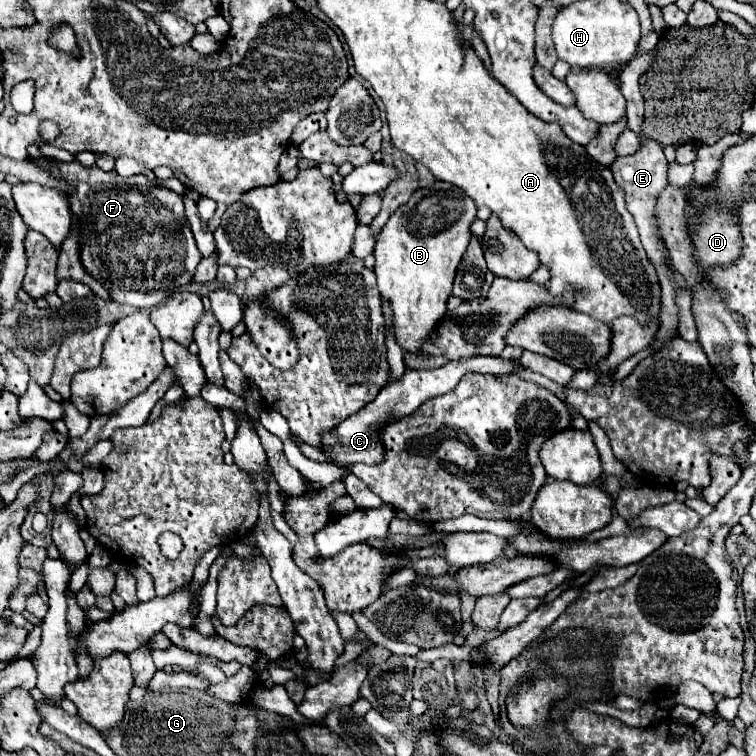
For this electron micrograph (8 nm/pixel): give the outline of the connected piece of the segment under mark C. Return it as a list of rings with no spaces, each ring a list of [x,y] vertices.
[[[496,356],[496,358],[464,358],[464,362],[448,362],[434,370],[406,370],[402,378],[386,384],[384,390],[380,390],[380,394],[368,406],[364,406],[364,410],[358,410],[356,414],[352,414],[352,418],[346,418],[344,422],[340,422],[336,426],[338,442],[334,446],[322,446],[322,452],[330,460],[334,460],[338,466],[348,466],[354,462],[376,466],[376,462],[384,462],[384,444],[380,442],[380,426],[384,426],[384,422],[416,412],[418,406],[428,398],[434,398],[438,394],[452,390],[468,372],[502,376],[502,374],[518,372],[520,368],[522,368],[520,360],[504,360]]]

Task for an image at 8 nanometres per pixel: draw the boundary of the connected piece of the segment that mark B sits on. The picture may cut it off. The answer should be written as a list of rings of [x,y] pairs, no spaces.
[[[440,184],[436,190],[418,190],[406,206],[400,206],[386,226],[380,230],[374,248],[374,274],[378,290],[392,308],[392,330],[402,352],[422,354],[424,342],[432,340],[436,322],[446,314],[446,302],[452,294],[452,282],[456,268],[462,260],[464,250],[470,242],[470,224],[476,220],[476,204],[460,190],[450,184]]]

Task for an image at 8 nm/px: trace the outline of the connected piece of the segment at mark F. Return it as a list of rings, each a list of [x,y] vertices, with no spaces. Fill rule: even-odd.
[[[36,162],[42,168],[48,168],[54,176],[66,178],[70,182],[70,188],[74,192],[70,194],[70,208],[74,216],[82,222],[82,264],[86,270],[98,278],[104,288],[108,290],[110,298],[120,302],[120,304],[132,304],[136,308],[148,308],[148,306],[158,306],[164,302],[164,298],[170,294],[170,290],[184,286],[192,280],[192,274],[202,260],[202,254],[194,242],[190,224],[184,214],[184,200],[180,194],[160,188],[148,182],[146,176],[132,176],[132,178],[122,178],[116,170],[114,172],[104,172],[98,166],[84,168],[74,162]],[[76,166],[78,170],[84,172],[88,180],[76,180],[74,174],[70,174],[70,168]]]

